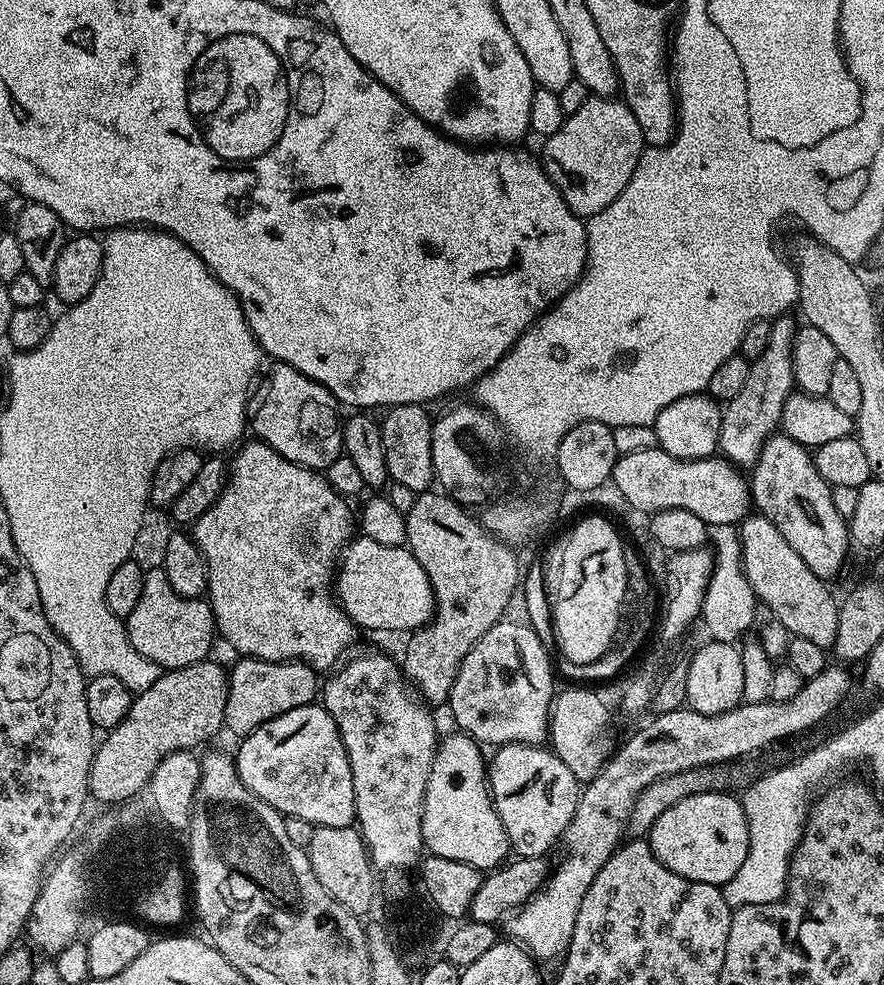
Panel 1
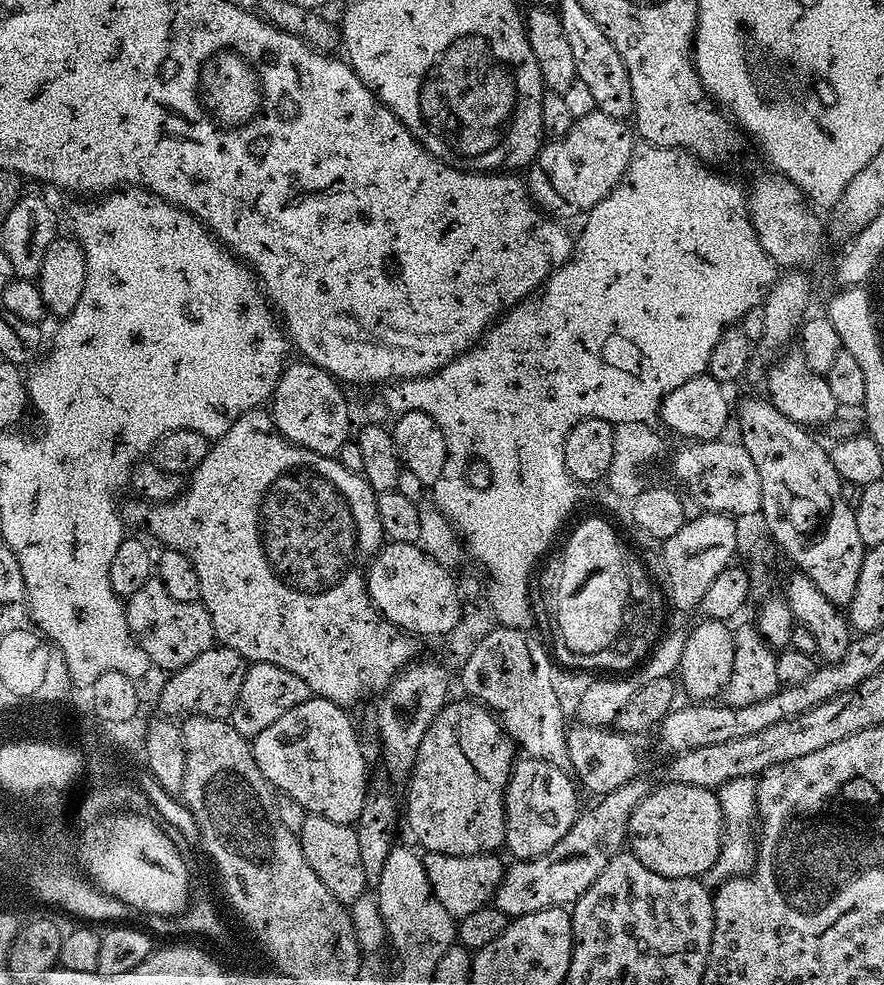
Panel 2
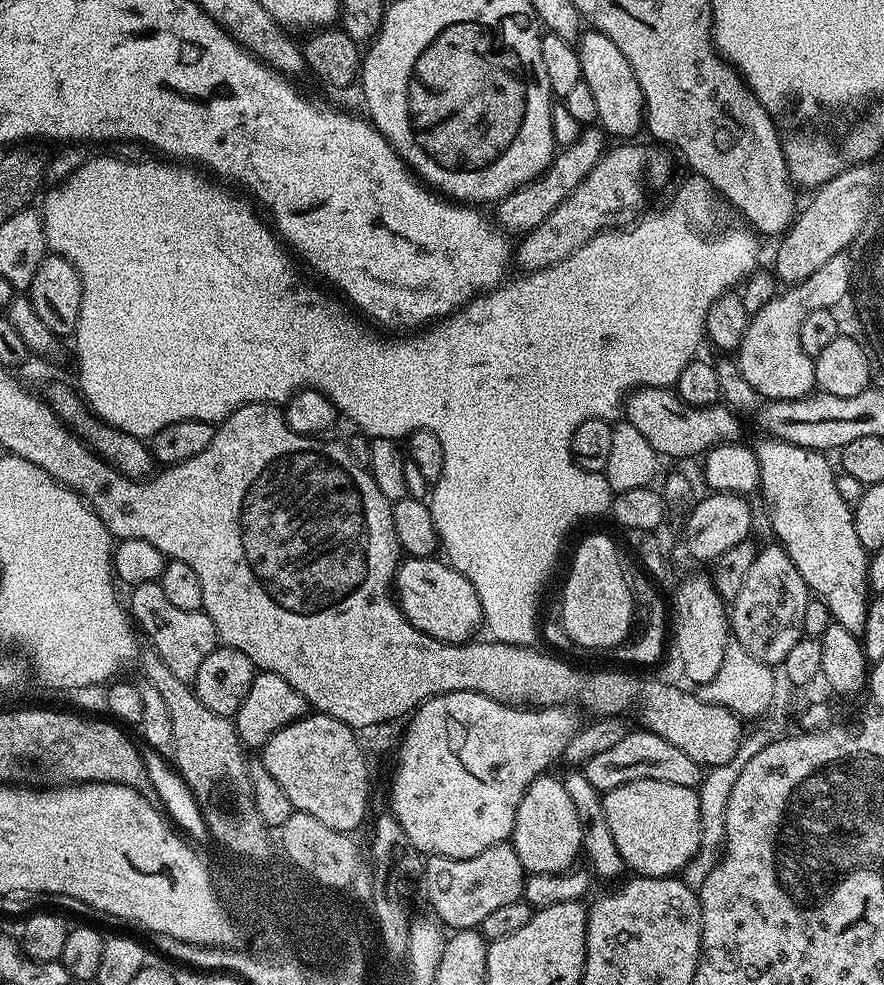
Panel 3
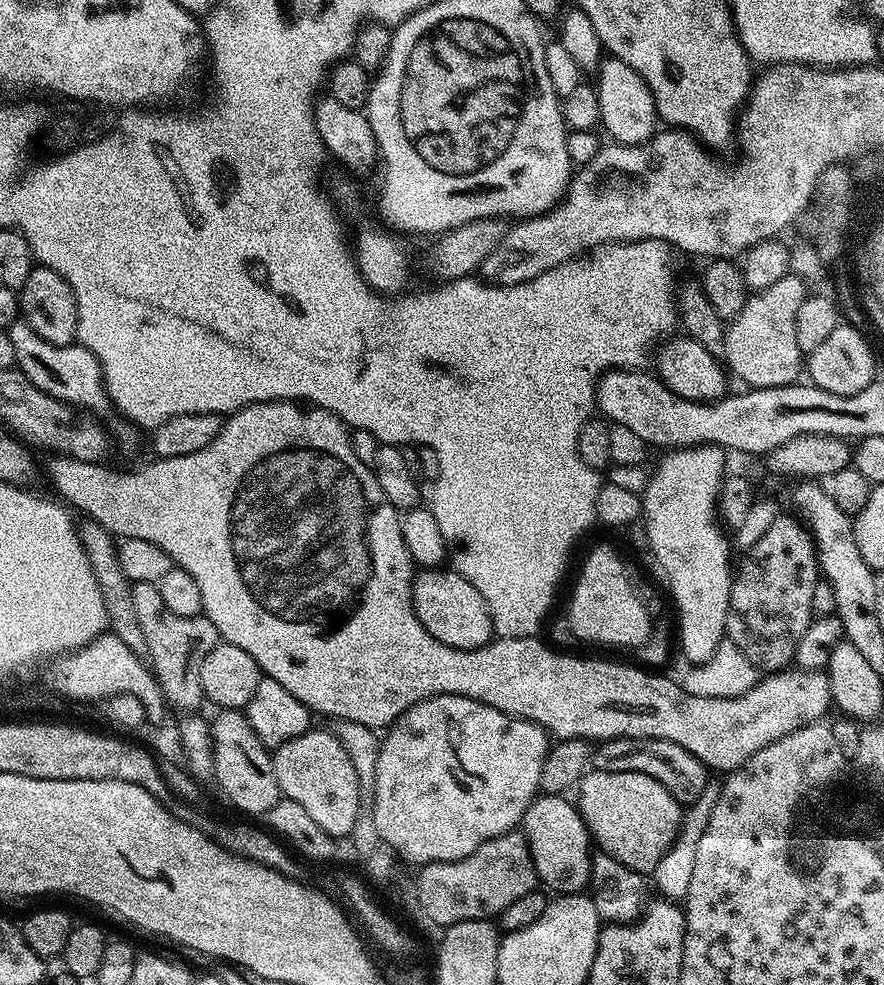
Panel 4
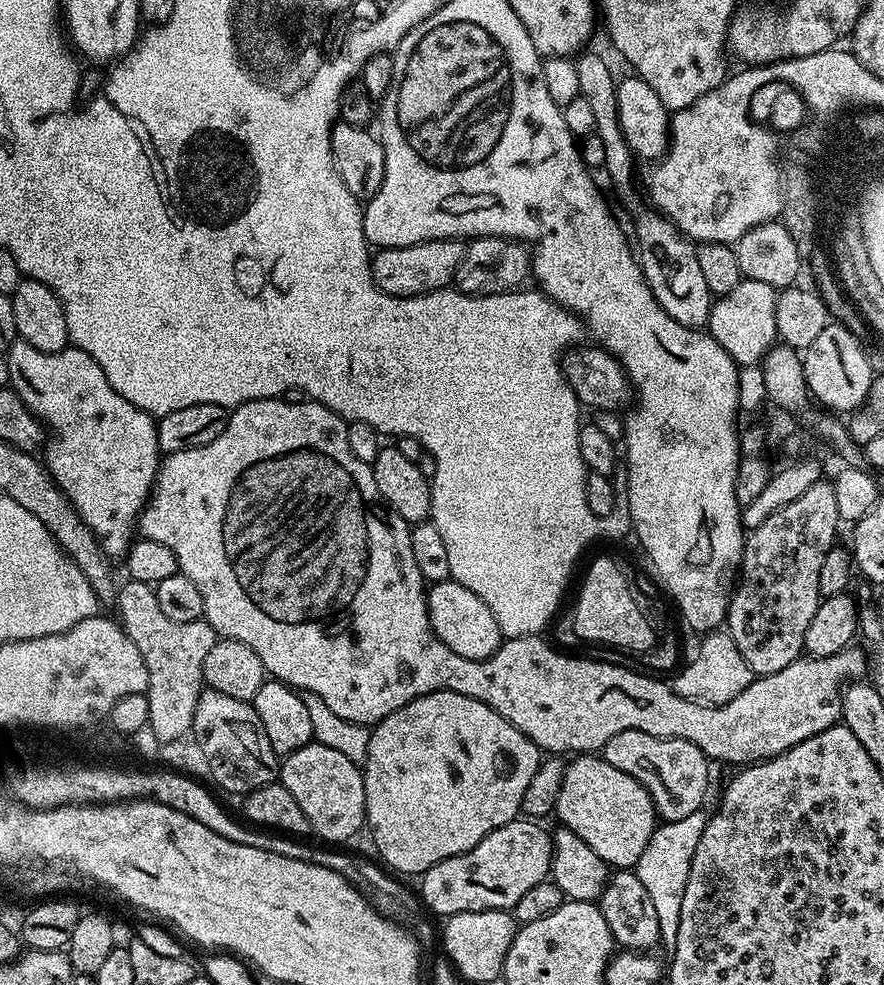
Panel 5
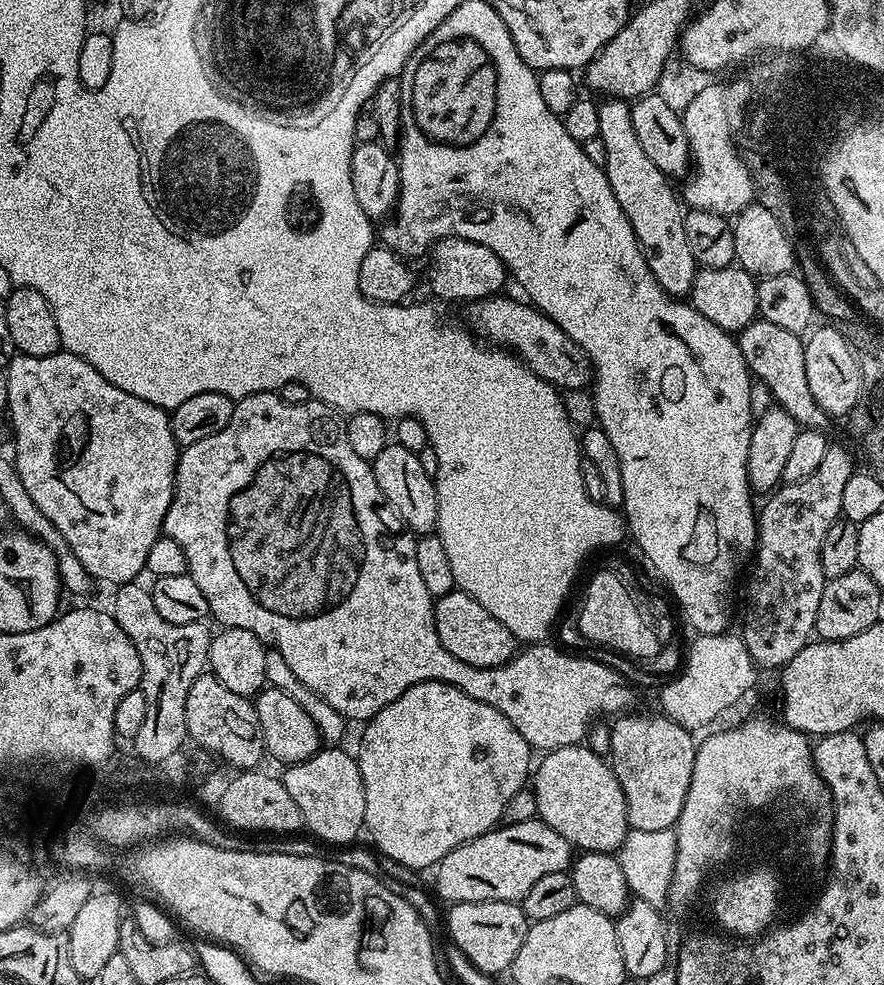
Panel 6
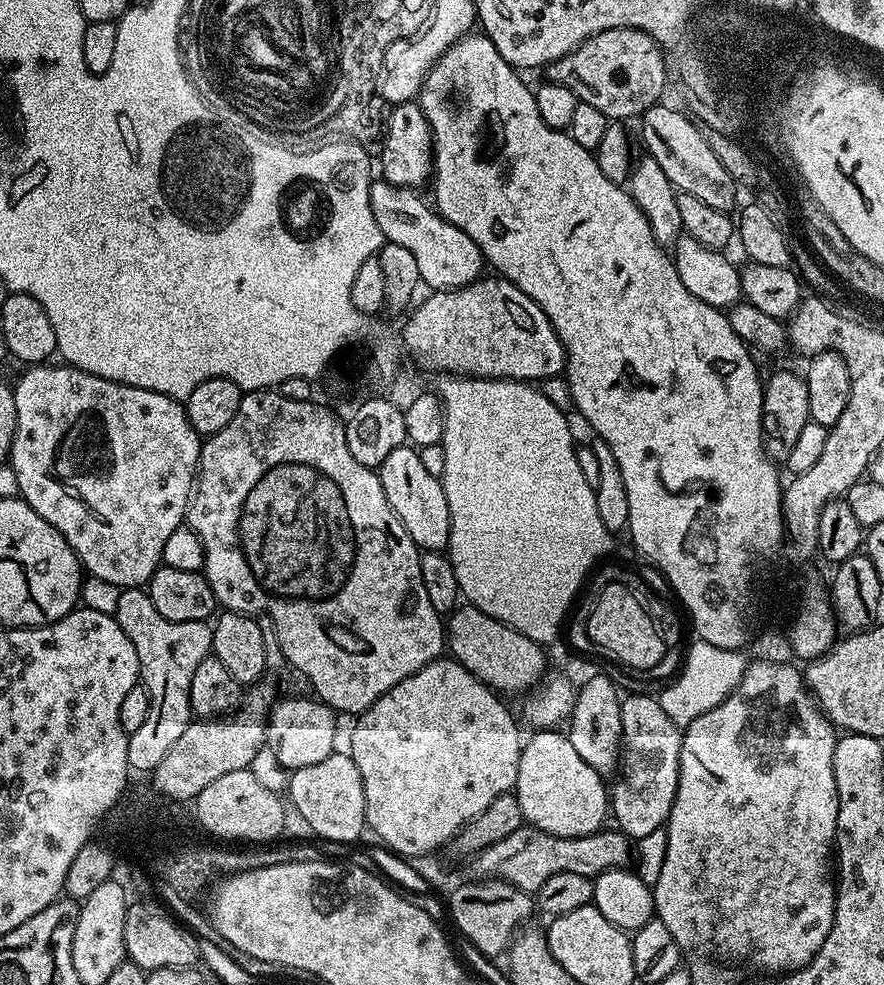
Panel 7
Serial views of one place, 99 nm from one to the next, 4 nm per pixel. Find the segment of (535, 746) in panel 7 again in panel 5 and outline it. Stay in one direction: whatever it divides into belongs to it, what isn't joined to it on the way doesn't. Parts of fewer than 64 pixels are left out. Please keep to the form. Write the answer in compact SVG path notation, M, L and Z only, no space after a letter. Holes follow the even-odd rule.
M580 754L567 761L554 816L555 819L560 819L559 823L563 827L578 834L578 838L582 838L582 842L586 842L586 846L590 846L590 850L598 854L598 858L602 858L605 864L616 870L635 869L642 850L646 850L652 832L658 826L656 808L644 786L630 778L630 774L622 774L618 766L610 766L610 762L596 754Z

